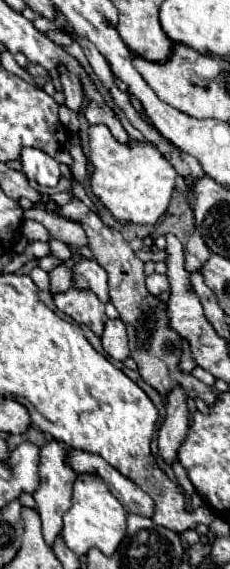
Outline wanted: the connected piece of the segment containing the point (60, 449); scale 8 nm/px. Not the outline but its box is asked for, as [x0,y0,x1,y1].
[33,440,77,546]

